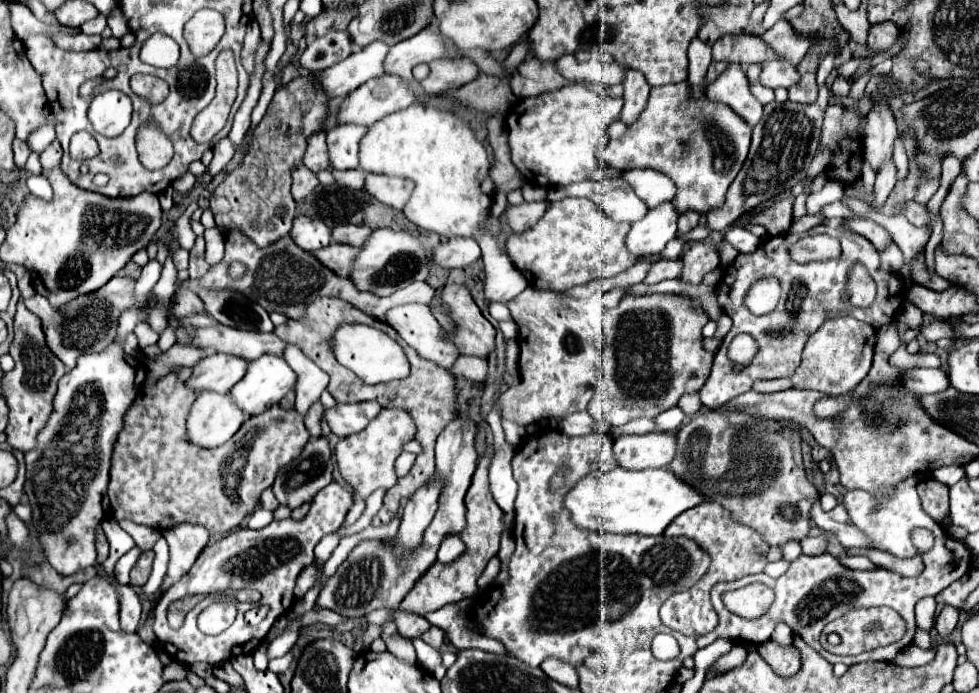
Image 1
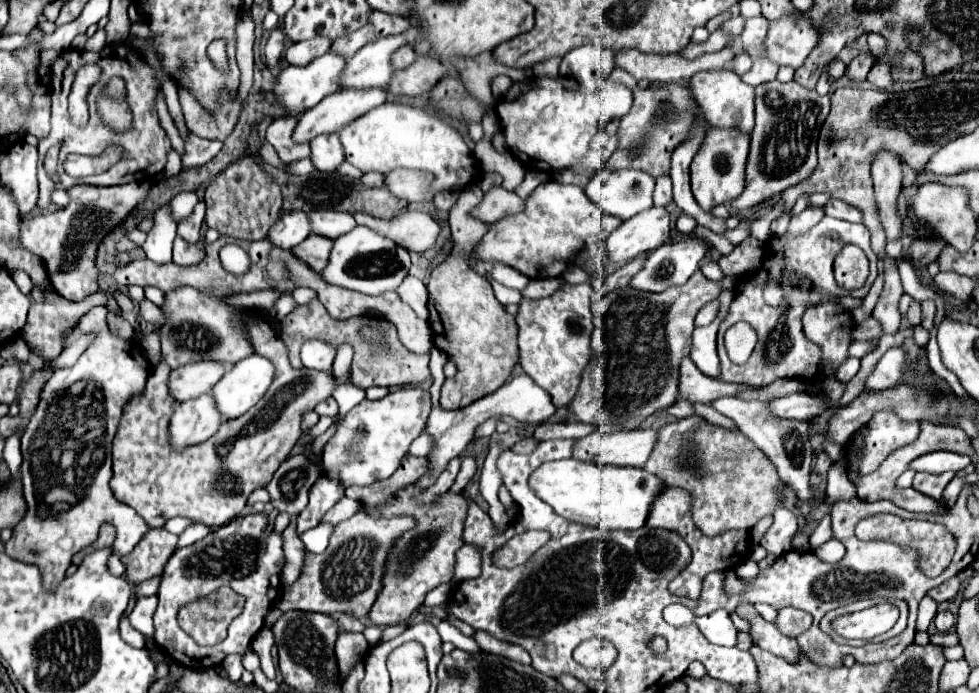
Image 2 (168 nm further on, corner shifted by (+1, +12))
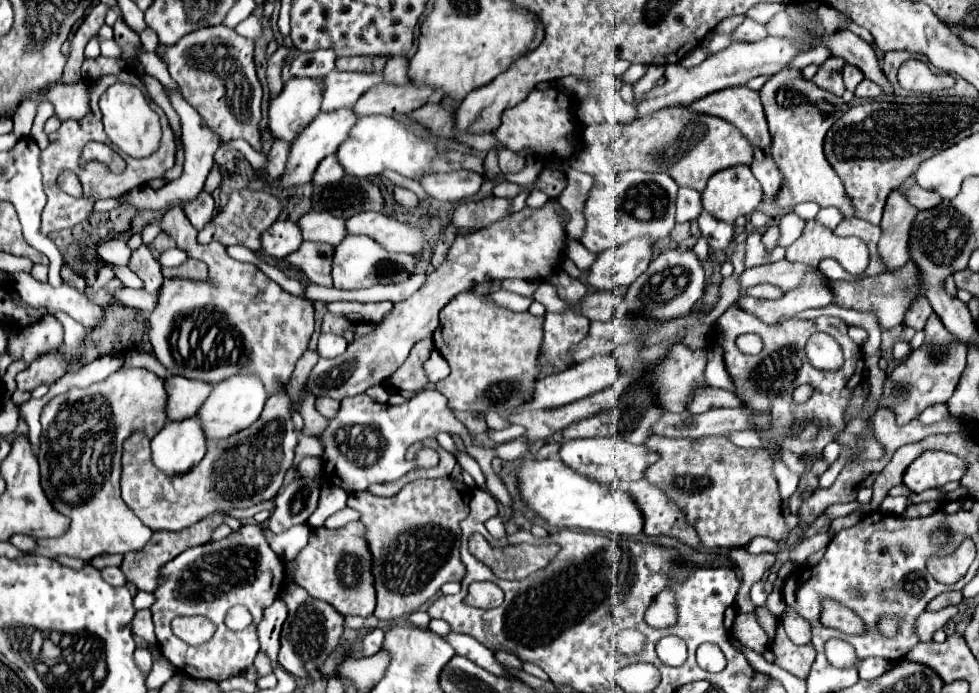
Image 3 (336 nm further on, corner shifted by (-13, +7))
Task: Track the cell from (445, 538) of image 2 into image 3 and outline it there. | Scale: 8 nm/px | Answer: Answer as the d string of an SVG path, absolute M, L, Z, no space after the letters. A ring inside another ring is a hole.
M450 477L446 479L416 479L402 487L394 497L376 497L368 491L354 493L348 499L348 507L362 513L360 521L368 527L368 543L374 557L372 573L376 577L376 597L378 605L374 615L378 619L398 619L412 611L418 611L422 605L430 603L440 587L448 581L462 581L466 569L460 561L460 521L468 517L468 501L471 492L464 485Z

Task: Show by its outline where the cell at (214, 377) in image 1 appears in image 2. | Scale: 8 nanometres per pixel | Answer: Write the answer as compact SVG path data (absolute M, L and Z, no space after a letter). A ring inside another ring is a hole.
M194 362L170 372L170 394L176 402L186 402L212 392L228 366L220 362Z

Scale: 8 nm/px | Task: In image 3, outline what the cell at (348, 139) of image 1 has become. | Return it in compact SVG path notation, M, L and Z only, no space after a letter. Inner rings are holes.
M328 155L320 165L318 169L314 171L314 177L312 181L316 185L330 185L330 183L336 183L344 177L344 167L340 167L340 161L336 155Z

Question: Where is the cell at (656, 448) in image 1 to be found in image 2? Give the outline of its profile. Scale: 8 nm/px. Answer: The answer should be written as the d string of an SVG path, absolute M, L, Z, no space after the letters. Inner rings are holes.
M594 430L590 436L574 440L572 458L598 466L638 466L642 468L654 448L656 430Z

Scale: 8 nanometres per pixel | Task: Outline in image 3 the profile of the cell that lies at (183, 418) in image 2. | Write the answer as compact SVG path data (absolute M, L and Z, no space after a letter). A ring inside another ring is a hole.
M198 417L168 421L152 439L152 461L164 473L184 473L206 455L206 433Z

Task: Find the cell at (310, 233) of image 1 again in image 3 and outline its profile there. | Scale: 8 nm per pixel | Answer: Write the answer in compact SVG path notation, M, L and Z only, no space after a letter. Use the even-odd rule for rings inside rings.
M276 221L268 231L264 231L262 237L262 249L270 257L286 259L290 253L298 251L302 245L302 231L298 223L292 221Z

